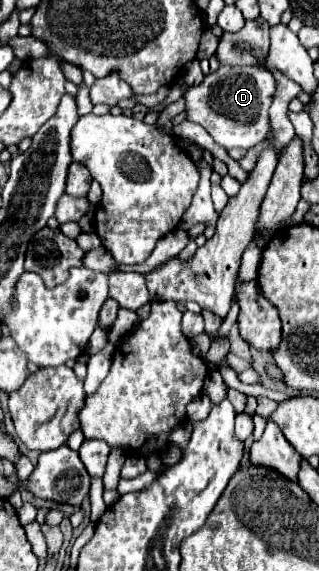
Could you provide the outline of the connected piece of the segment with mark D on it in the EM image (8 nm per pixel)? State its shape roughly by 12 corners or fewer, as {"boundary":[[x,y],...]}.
{"boundary":[[221,66],[185,94],[187,120],[225,148],[269,132],[273,76]]}

